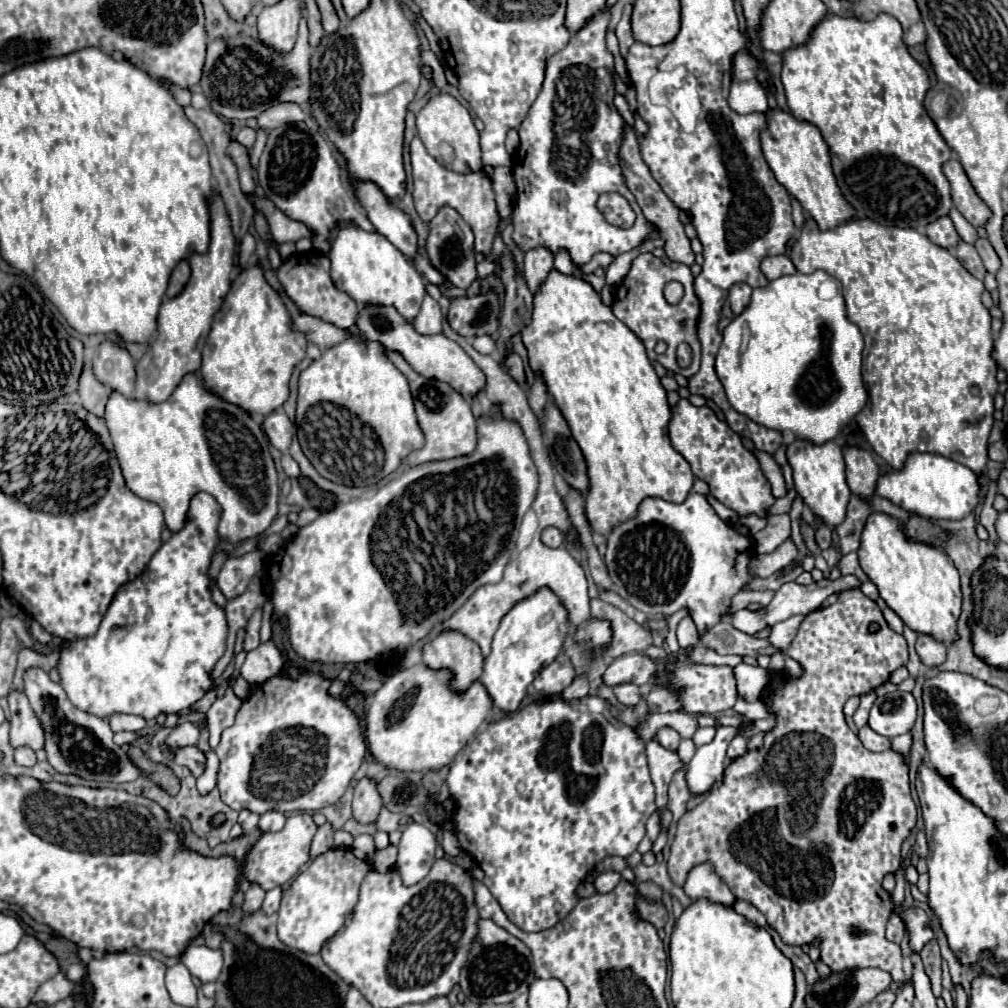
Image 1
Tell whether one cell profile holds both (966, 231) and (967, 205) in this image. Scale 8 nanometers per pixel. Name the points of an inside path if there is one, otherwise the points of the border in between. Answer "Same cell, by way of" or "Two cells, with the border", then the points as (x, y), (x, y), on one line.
Two cells, with the border (952, 207), (957, 208), (957, 210), (959, 210), (959, 212), (977, 229)

